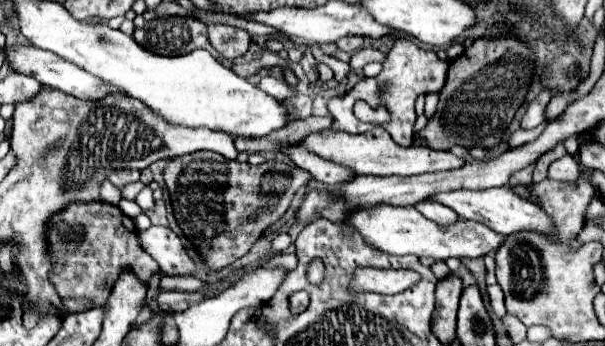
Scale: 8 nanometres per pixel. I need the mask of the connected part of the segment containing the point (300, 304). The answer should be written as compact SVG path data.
M295 291L295 293L291 295L291 299L289 299L289 309L291 309L293 315L303 313L303 311L307 309L307 305L309 305L309 295L307 295L307 291Z

